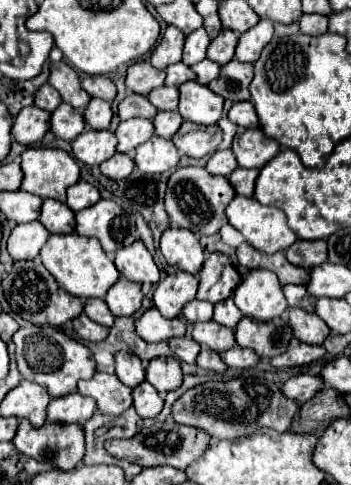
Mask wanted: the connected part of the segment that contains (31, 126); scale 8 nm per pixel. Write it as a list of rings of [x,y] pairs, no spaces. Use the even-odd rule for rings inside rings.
[[[36,106],[22,108],[12,124],[14,140],[24,146],[40,142],[48,130],[50,130],[50,112]]]

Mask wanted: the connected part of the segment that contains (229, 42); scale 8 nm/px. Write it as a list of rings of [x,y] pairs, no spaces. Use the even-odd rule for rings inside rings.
[[[222,28],[220,34],[208,46],[208,58],[218,64],[228,64],[234,58],[236,42],[238,42],[238,34]]]

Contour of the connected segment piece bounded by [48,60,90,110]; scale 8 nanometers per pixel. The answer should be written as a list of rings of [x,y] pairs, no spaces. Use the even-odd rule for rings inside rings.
[[[64,60],[50,64],[50,80],[48,80],[48,84],[54,86],[60,92],[62,102],[68,102],[76,110],[84,110],[88,106],[88,102],[90,102],[90,96],[80,86],[78,74]]]

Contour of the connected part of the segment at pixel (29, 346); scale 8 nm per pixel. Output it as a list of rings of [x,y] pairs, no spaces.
[[[26,326],[20,328],[14,334],[14,344],[16,344],[16,360],[18,360],[18,370],[22,376],[30,382],[38,382],[46,386],[50,398],[56,396],[66,396],[76,390],[76,384],[80,380],[88,380],[96,372],[96,362],[90,354],[90,350],[68,338],[64,332],[60,332],[54,326]]]

